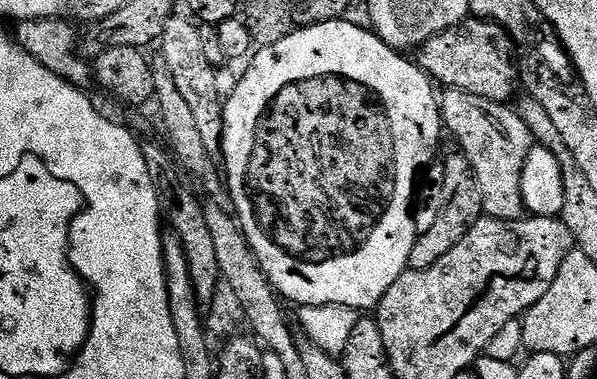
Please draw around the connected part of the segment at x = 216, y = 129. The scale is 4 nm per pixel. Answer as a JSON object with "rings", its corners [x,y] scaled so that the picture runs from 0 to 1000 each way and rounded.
{"rings":[[[291,42],[280,53],[266,103],[270,121],[268,161],[280,169],[280,190],[286,195],[286,211],[293,216],[293,232],[300,232],[307,266],[320,285],[320,298],[330,325],[340,367],[340,383],[352,412],[369,409],[370,361],[374,359],[374,264],[360,232],[360,179],[347,169],[347,148],[333,108],[333,77],[322,69],[315,45]]]}

